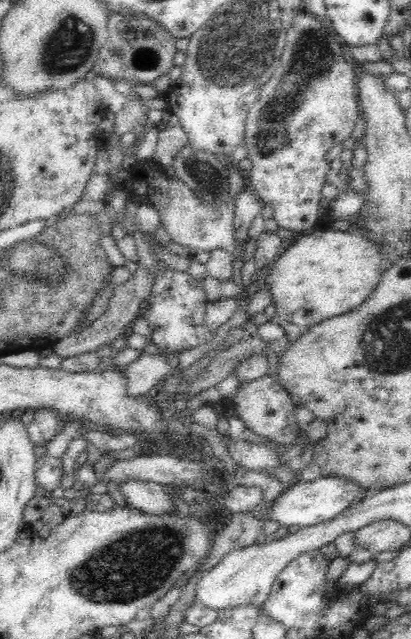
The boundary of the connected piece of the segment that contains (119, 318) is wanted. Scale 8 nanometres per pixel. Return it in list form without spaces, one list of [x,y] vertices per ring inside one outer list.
[[[140,266],[138,271],[131,275],[125,283],[119,286],[116,285],[113,295],[110,298],[109,306],[102,316],[96,319],[81,333],[64,336],[59,340],[55,340],[54,344],[45,351],[64,359],[90,351],[94,352],[100,345],[113,343],[116,337],[124,331],[124,327],[126,327],[130,321],[134,321],[138,309],[140,309],[140,304],[150,296],[150,290],[154,279],[156,279],[156,274],[149,275],[146,270]]]

